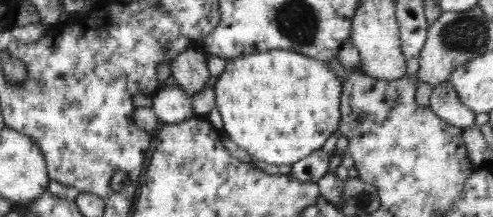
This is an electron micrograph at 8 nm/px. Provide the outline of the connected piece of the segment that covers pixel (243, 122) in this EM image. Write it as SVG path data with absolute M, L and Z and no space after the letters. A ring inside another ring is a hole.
M272 49L231 58L225 69L212 82L215 107L223 120L222 131L240 148L245 148L254 160L291 165L322 148L326 139L339 128L342 81L327 62L296 51ZM320 124L324 124L326 130L320 130Z

